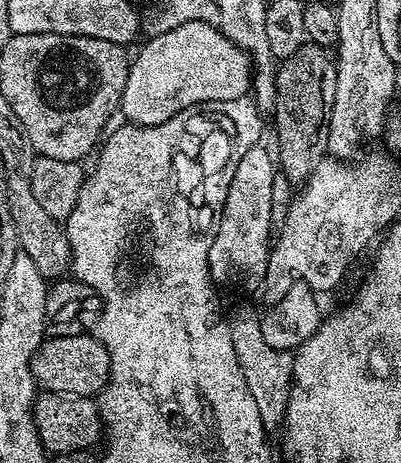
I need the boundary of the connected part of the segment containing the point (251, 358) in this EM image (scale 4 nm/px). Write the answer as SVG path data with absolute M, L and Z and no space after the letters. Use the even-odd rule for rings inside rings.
M242 308L234 321L229 321L232 350L236 350L236 362L240 362L240 370L244 374L244 382L248 382L248 390L252 390L252 398L256 398L256 410L260 410L260 422L267 433L281 429L286 415L286 403L290 393L292 360L287 353L277 352L262 337L262 321L250 308Z

